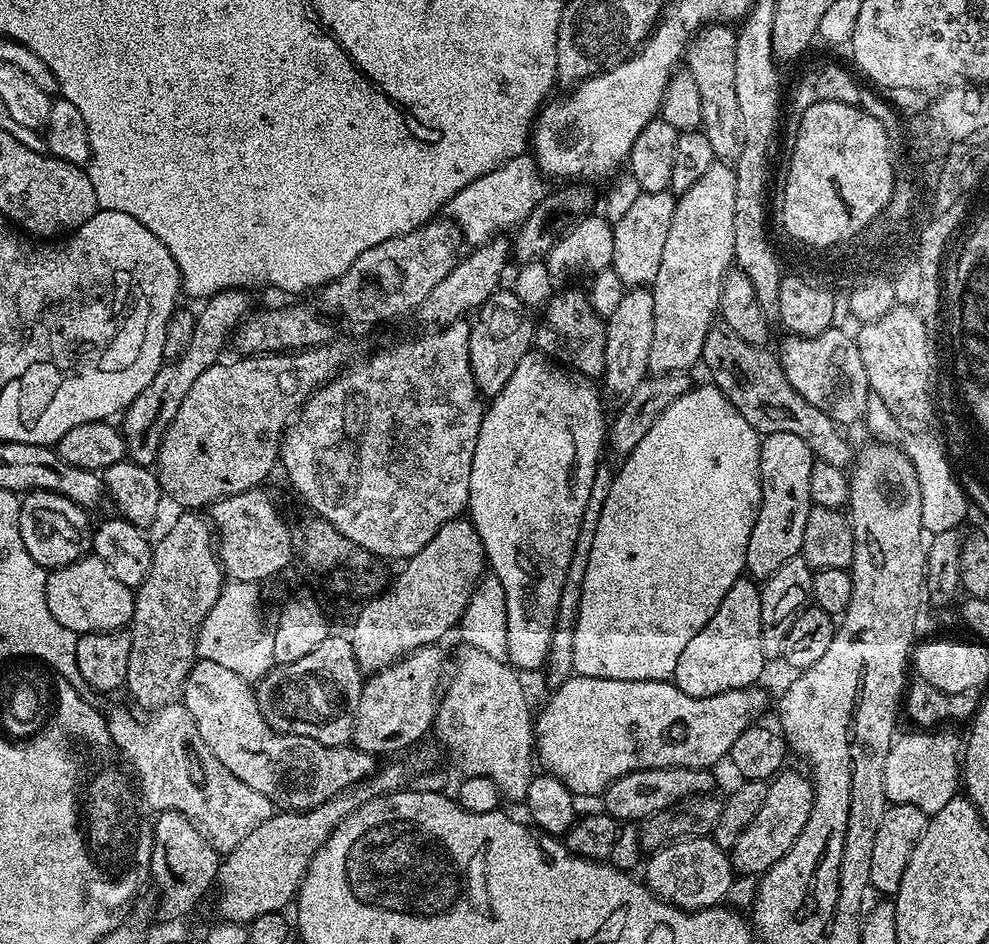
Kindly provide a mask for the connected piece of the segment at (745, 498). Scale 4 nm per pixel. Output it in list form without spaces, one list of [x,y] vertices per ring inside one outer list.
[[[705,382],[701,388],[696,386],[689,387],[686,394],[682,394],[682,398],[678,398],[678,402],[674,402],[670,406],[666,406],[666,410],[654,422],[654,426],[650,426],[650,430],[646,430],[646,438],[642,438],[642,442],[638,442],[638,446],[634,446],[634,450],[628,456],[623,457],[622,466],[619,465],[618,471],[613,478],[613,485],[610,488],[609,497],[606,498],[605,505],[602,506],[601,521],[598,522],[598,528],[594,533],[594,544],[590,549],[590,558],[586,567],[585,581],[581,586],[581,602],[578,606],[577,628],[574,630],[574,656],[573,666],[575,675],[589,676],[590,678],[606,678],[607,680],[667,680],[671,681],[676,675],[676,667],[678,666],[678,658],[682,658],[682,650],[686,650],[686,645],[690,643],[690,638],[694,638],[694,634],[698,634],[698,630],[702,630],[702,626],[706,626],[706,622],[710,622],[710,618],[718,610],[718,606],[722,602],[722,598],[730,590],[730,586],[734,586],[736,580],[741,579],[745,575],[746,569],[746,546],[750,542],[750,530],[754,530],[754,522],[756,521],[756,509],[760,507],[760,442],[761,433],[754,430],[754,426],[750,426],[750,422],[746,422],[746,418],[742,418],[742,414],[738,414],[738,410],[734,410],[731,402],[722,395],[711,383]]]

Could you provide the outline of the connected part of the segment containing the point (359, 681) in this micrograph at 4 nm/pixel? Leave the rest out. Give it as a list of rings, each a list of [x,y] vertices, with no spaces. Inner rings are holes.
[[[330,634],[326,642],[298,658],[298,662],[273,667],[258,681],[254,691],[262,718],[275,732],[314,738],[329,748],[338,748],[352,739],[364,683],[347,635]]]

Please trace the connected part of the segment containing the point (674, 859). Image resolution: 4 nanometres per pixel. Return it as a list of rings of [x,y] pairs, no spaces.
[[[711,836],[677,838],[655,849],[643,865],[643,883],[660,900],[680,908],[683,912],[697,912],[703,908],[723,905],[734,879],[732,857],[712,841]]]

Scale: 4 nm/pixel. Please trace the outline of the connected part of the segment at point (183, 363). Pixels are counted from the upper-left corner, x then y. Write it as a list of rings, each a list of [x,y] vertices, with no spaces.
[[[228,288],[225,292],[219,292],[213,296],[207,297],[203,301],[204,309],[195,313],[196,325],[194,326],[193,337],[190,338],[189,345],[176,359],[169,359],[161,364],[158,374],[130,402],[130,406],[124,409],[122,413],[122,431],[124,433],[124,451],[127,459],[133,460],[143,468],[152,468],[155,465],[162,438],[174,418],[178,414],[178,406],[182,406],[182,398],[190,391],[190,386],[194,386],[194,378],[210,370],[221,359],[220,351],[224,348],[224,343],[228,344],[230,333],[240,324],[242,318],[248,316],[253,307],[252,300],[247,291],[238,288]]]

